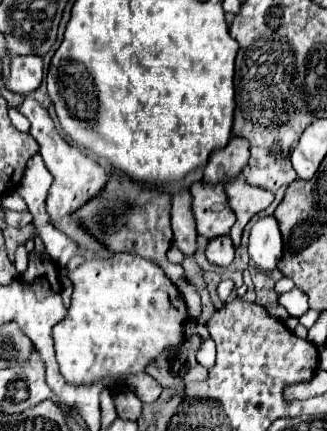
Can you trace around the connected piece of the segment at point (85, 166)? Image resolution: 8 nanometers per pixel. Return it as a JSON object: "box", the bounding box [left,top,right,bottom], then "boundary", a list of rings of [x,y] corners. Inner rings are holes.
{"box":[16,95,108,219],"boundary":[[[26,95],[22,99],[22,103],[16,105],[16,109],[32,123],[30,135],[40,145],[40,155],[44,159],[44,165],[54,179],[50,189],[48,189],[48,197],[46,197],[46,213],[50,215],[50,219],[60,219],[64,215],[72,215],[72,211],[76,211],[78,207],[82,207],[82,203],[90,201],[98,191],[102,191],[102,187],[108,179],[106,171],[96,161],[92,161],[84,153],[80,153],[76,147],[68,145],[58,135],[58,131],[54,127],[54,121],[50,119],[48,111],[38,101],[34,101],[30,95]]]}

